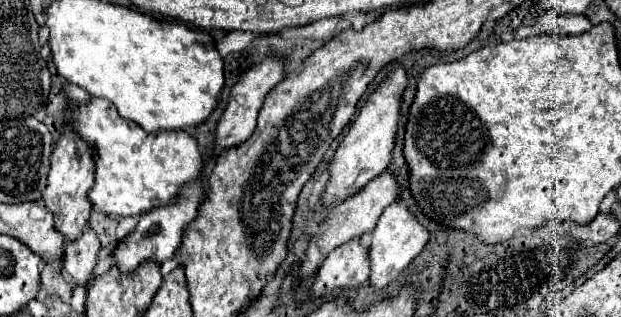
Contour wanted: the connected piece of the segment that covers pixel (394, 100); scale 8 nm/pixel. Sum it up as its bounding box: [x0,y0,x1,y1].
[321,67,407,209]

